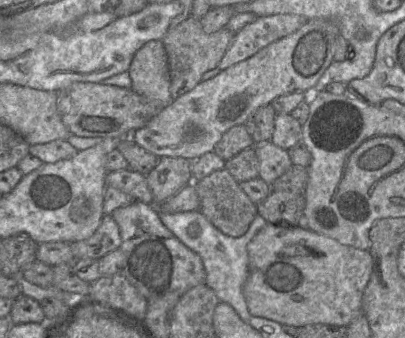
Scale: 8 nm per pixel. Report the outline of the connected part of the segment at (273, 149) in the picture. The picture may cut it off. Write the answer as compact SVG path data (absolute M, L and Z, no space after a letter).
M271 141L254 144L253 147L259 162L258 178L270 186L293 165L287 150Z

